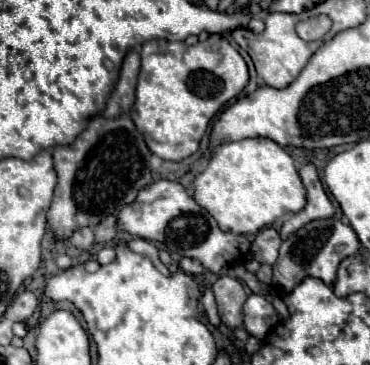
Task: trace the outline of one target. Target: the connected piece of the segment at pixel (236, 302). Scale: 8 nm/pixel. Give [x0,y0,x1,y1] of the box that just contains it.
[213,276,247,328]

